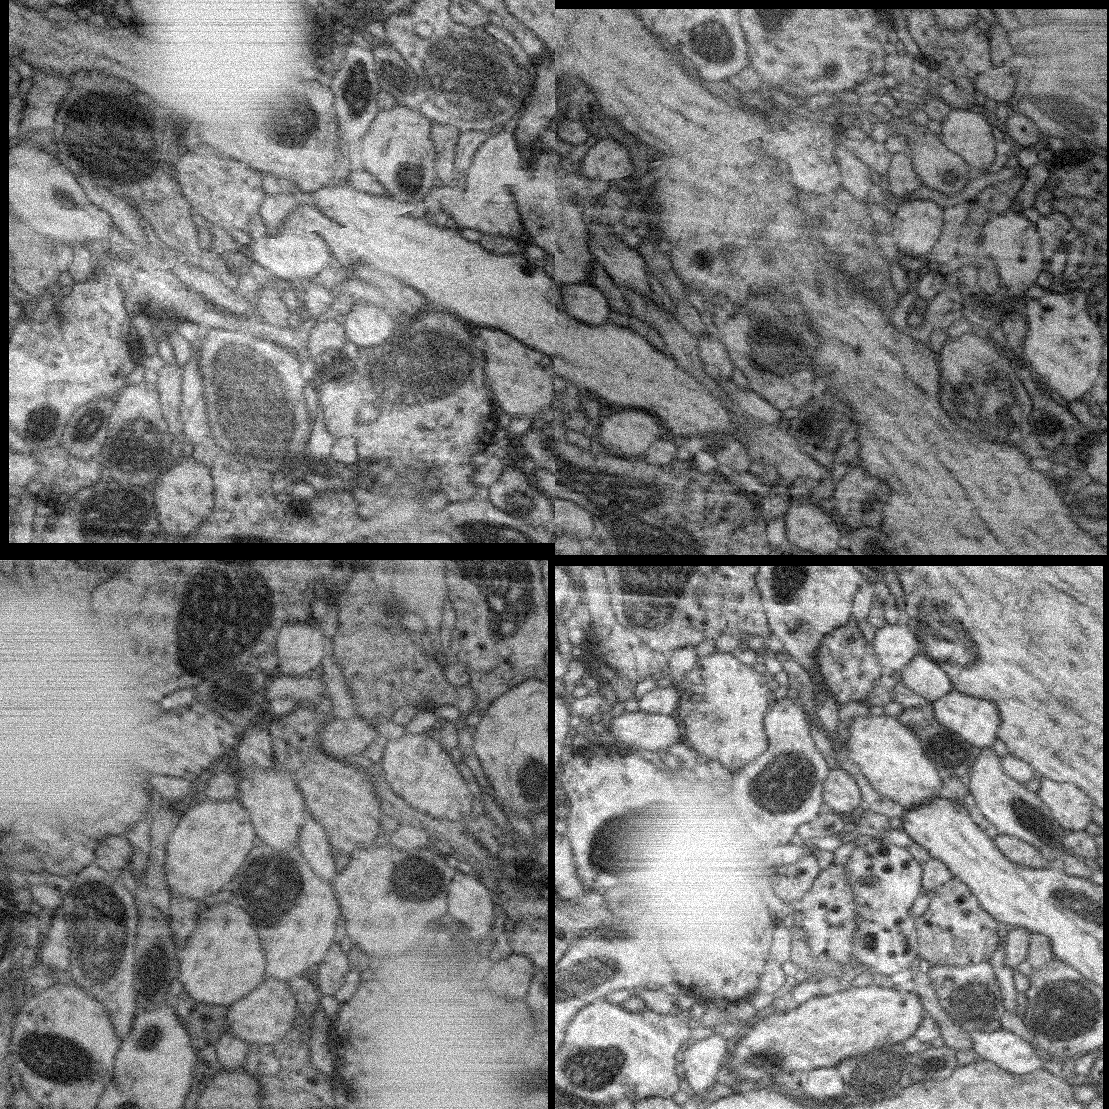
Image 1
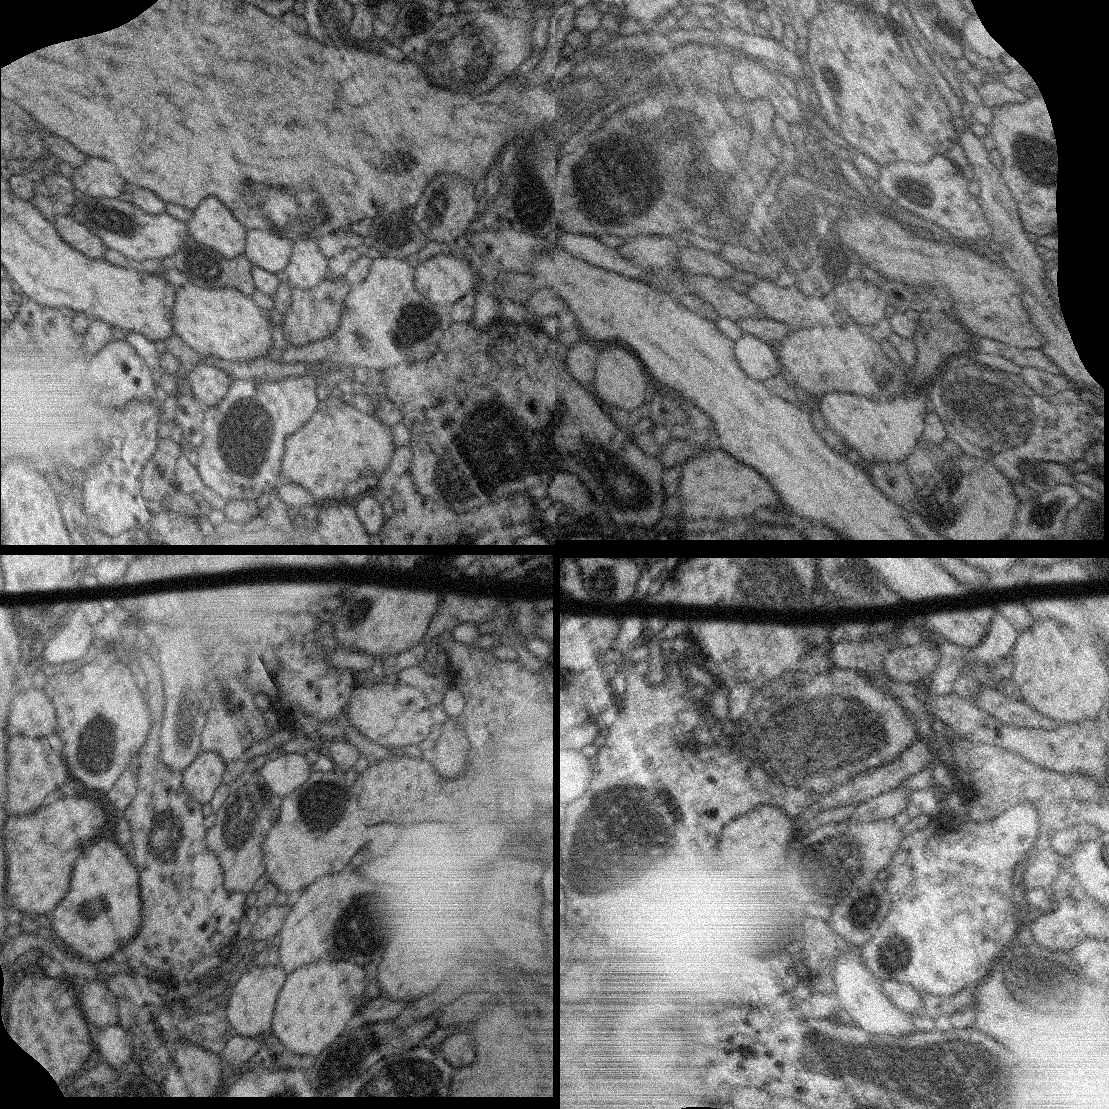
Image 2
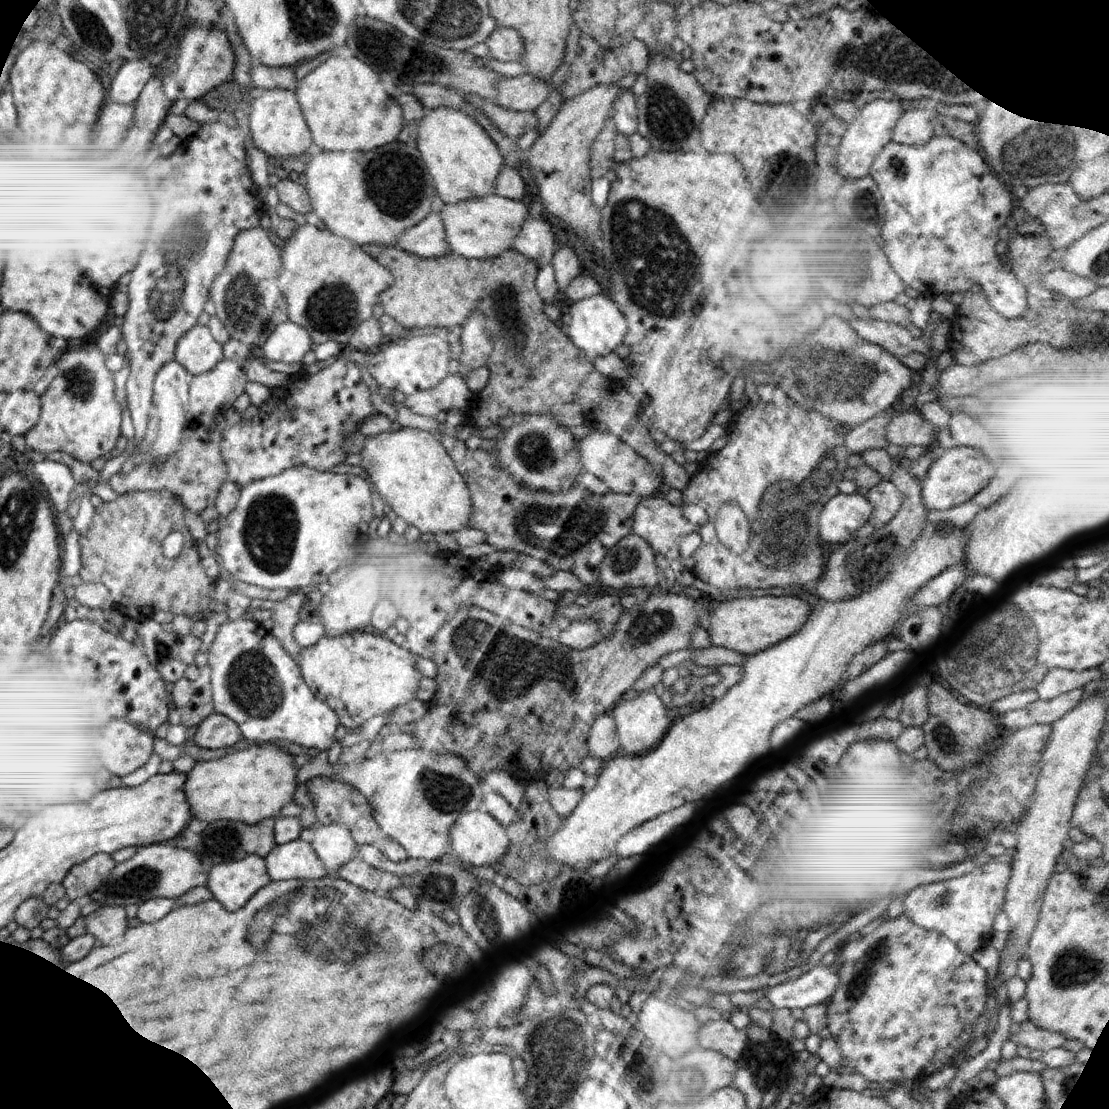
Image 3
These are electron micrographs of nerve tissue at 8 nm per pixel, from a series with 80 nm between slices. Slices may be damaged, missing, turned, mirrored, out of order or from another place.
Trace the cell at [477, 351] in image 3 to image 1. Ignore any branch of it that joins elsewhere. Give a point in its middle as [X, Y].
[342, 738]

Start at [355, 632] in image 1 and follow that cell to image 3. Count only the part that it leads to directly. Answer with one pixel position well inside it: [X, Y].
[534, 364]

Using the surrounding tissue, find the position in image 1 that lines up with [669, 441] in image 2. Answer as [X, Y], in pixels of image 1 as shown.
[564, 416]

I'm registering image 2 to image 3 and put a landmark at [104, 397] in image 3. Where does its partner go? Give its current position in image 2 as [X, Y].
[119, 731]

